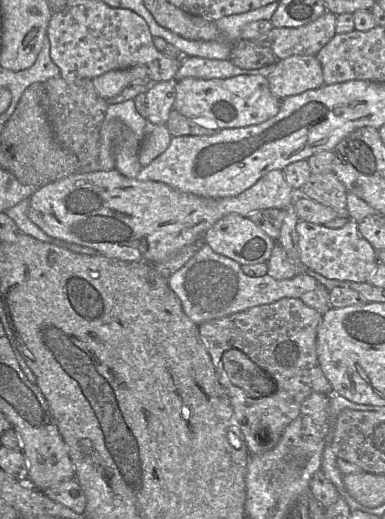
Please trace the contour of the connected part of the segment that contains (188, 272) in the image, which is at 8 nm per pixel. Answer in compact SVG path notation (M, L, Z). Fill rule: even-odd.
M206 243L182 268L166 278L170 288L181 301L185 314L197 326L283 298L300 299L304 293L320 285L306 273L298 273L293 278L285 280L276 280L268 274L260 277L247 276L239 263L216 253Z

